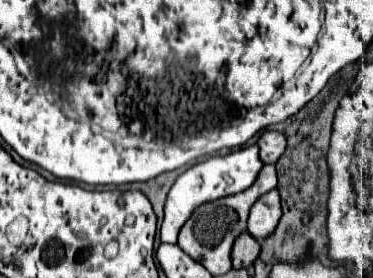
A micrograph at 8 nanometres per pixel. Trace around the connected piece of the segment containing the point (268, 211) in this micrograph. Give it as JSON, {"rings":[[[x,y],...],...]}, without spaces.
{"rings":[[[277,189],[261,195],[255,205],[251,207],[249,219],[247,219],[247,231],[257,239],[263,241],[267,235],[273,233],[275,225],[281,217],[281,205],[279,205],[279,193]]]}

